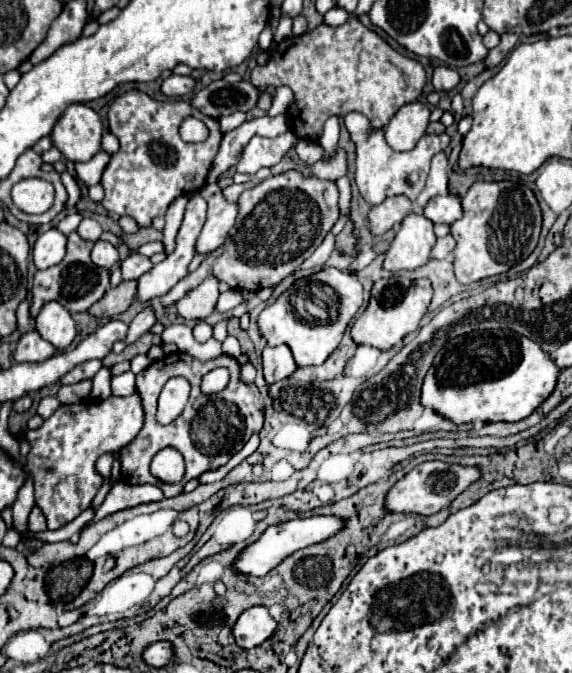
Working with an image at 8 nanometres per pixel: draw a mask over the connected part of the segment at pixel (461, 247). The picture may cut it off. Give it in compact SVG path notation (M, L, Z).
M476 181L462 197L462 209L462 219L454 221L450 231L456 239L454 273L460 283L474 283L484 277L506 273L536 249L542 209L530 187L512 181Z

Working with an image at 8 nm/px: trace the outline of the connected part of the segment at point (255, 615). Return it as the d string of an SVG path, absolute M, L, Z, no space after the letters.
M250 607L246 609L234 629L232 629L232 635L238 643L238 647L242 649L252 649L252 647L258 647L260 643L264 643L276 629L276 621L270 617L268 609L266 607Z

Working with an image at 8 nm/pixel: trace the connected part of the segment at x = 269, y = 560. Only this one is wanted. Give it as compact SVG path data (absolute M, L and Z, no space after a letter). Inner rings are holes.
M304 517L304 519L292 519L292 521L286 521L286 523L280 523L280 525L272 525L268 527L258 541L254 541L252 545L244 547L236 559L232 561L232 569L240 575L256 575L256 577L264 577L268 575L278 563L282 563L288 555L292 555L294 551L298 549L304 549L308 545L314 545L314 543L320 543L328 537L332 537L338 529L342 529L342 519L338 517Z

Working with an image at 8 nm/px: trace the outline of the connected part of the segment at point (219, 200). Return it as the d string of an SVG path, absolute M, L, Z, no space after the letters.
M216 183L204 185L200 189L200 195L208 203L208 217L206 217L204 229L202 229L200 237L198 237L196 253L208 255L226 241L226 235L228 235L230 227L234 225L238 209L236 209L236 203L224 201L222 191L220 191L220 187Z

